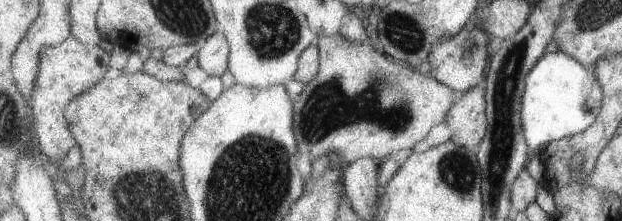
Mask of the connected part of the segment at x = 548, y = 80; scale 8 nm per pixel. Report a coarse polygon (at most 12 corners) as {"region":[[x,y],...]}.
{"region":[[547,52],[529,72],[522,124],[532,154],[599,117],[594,67]]}

